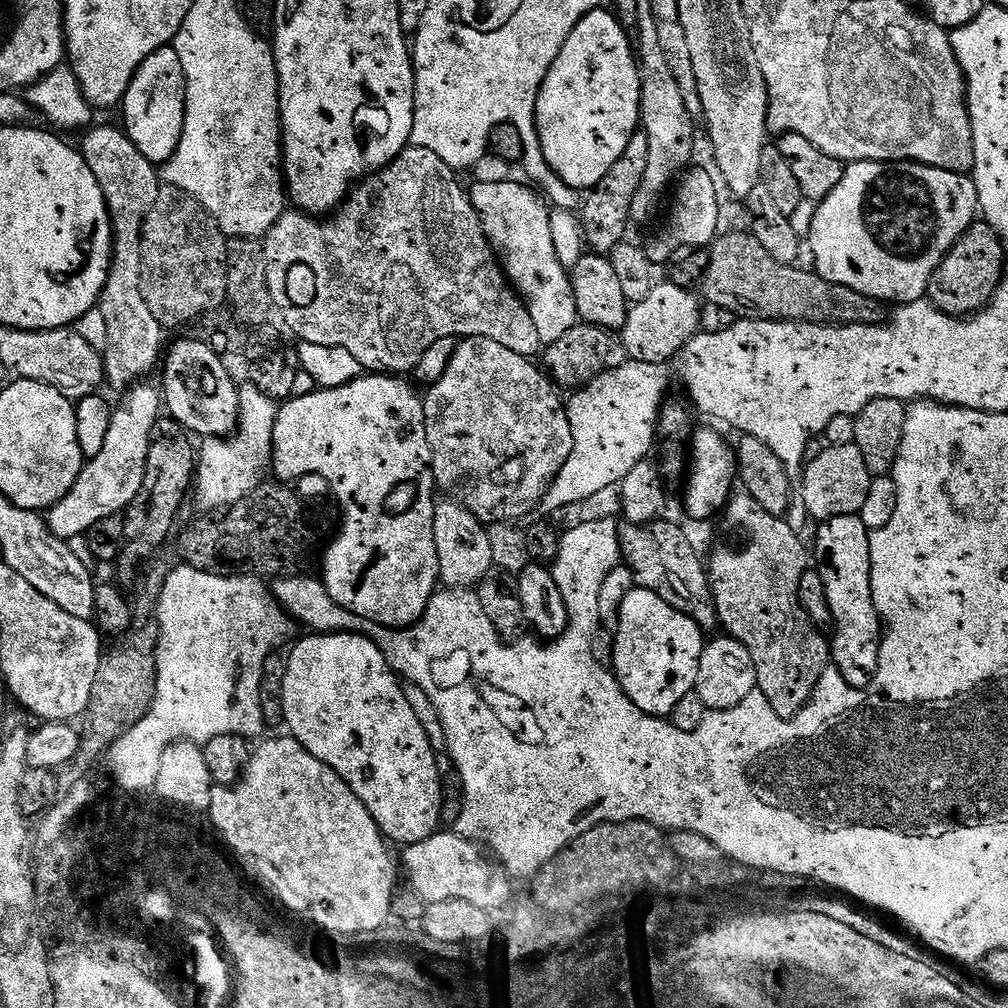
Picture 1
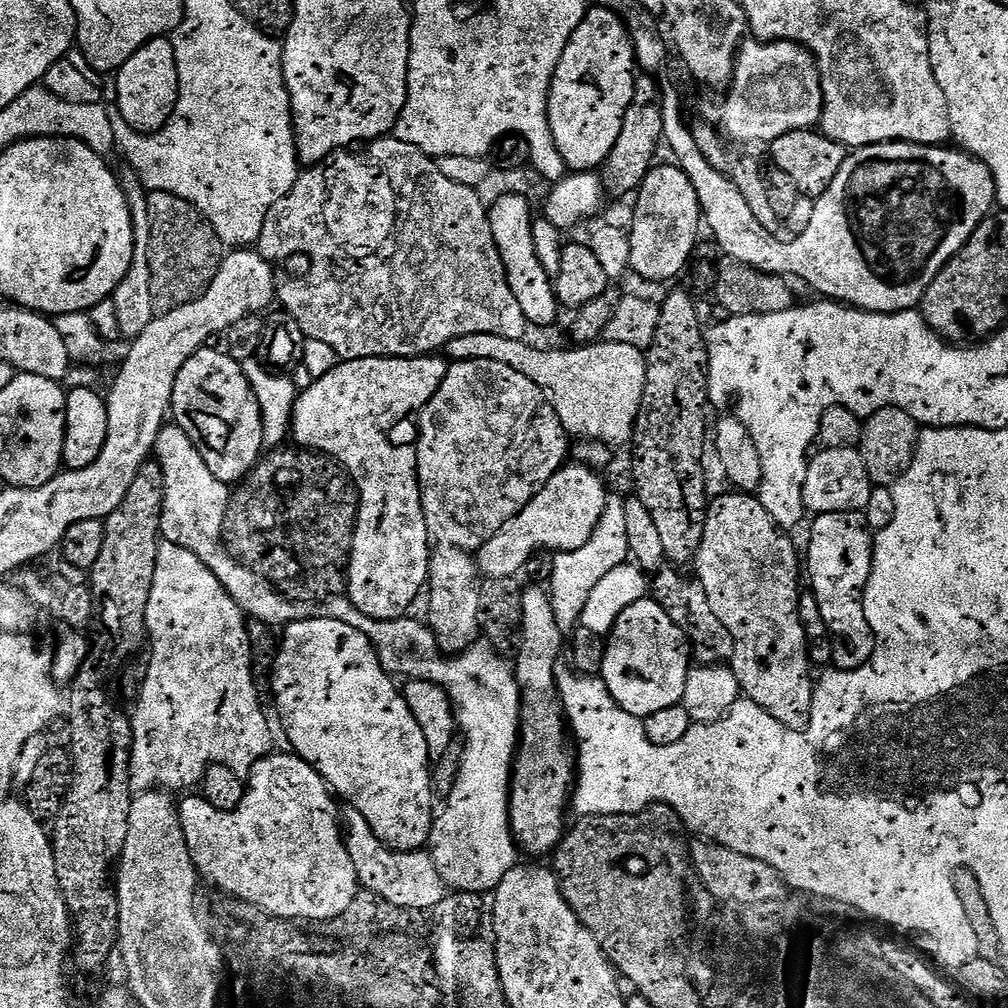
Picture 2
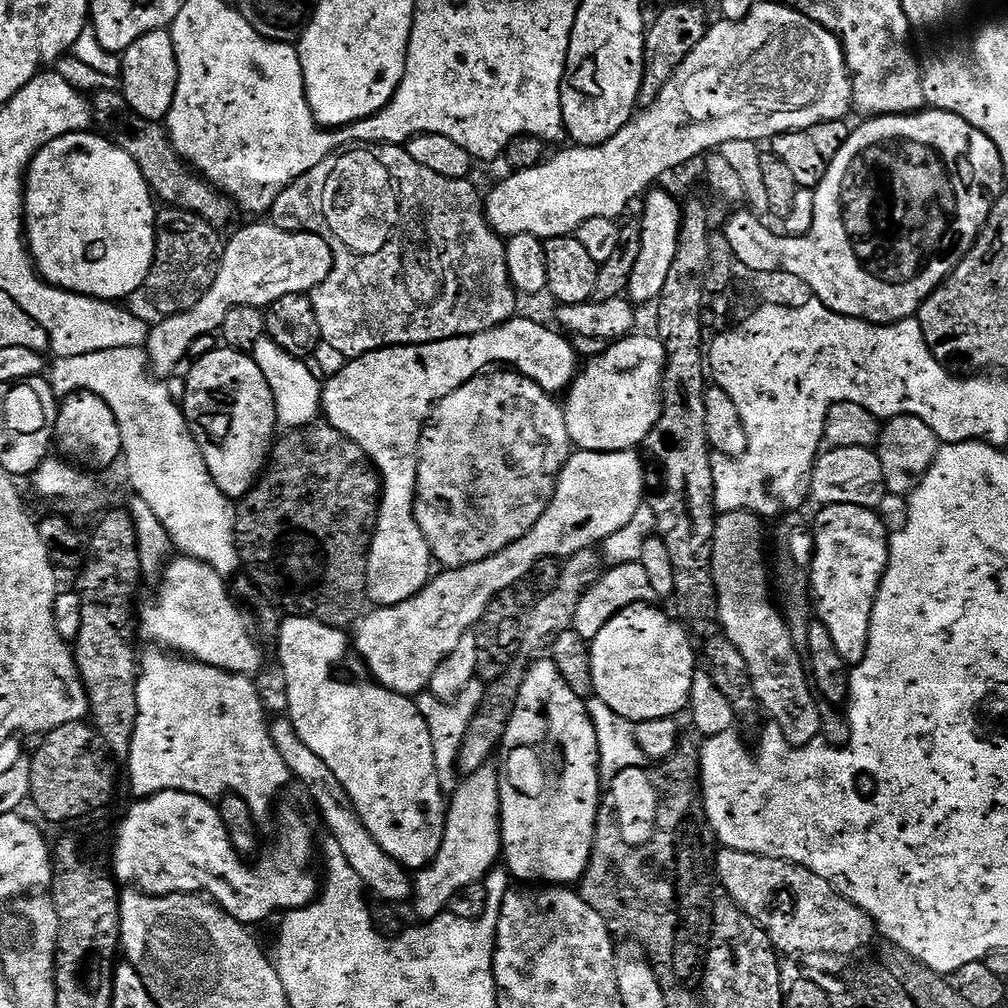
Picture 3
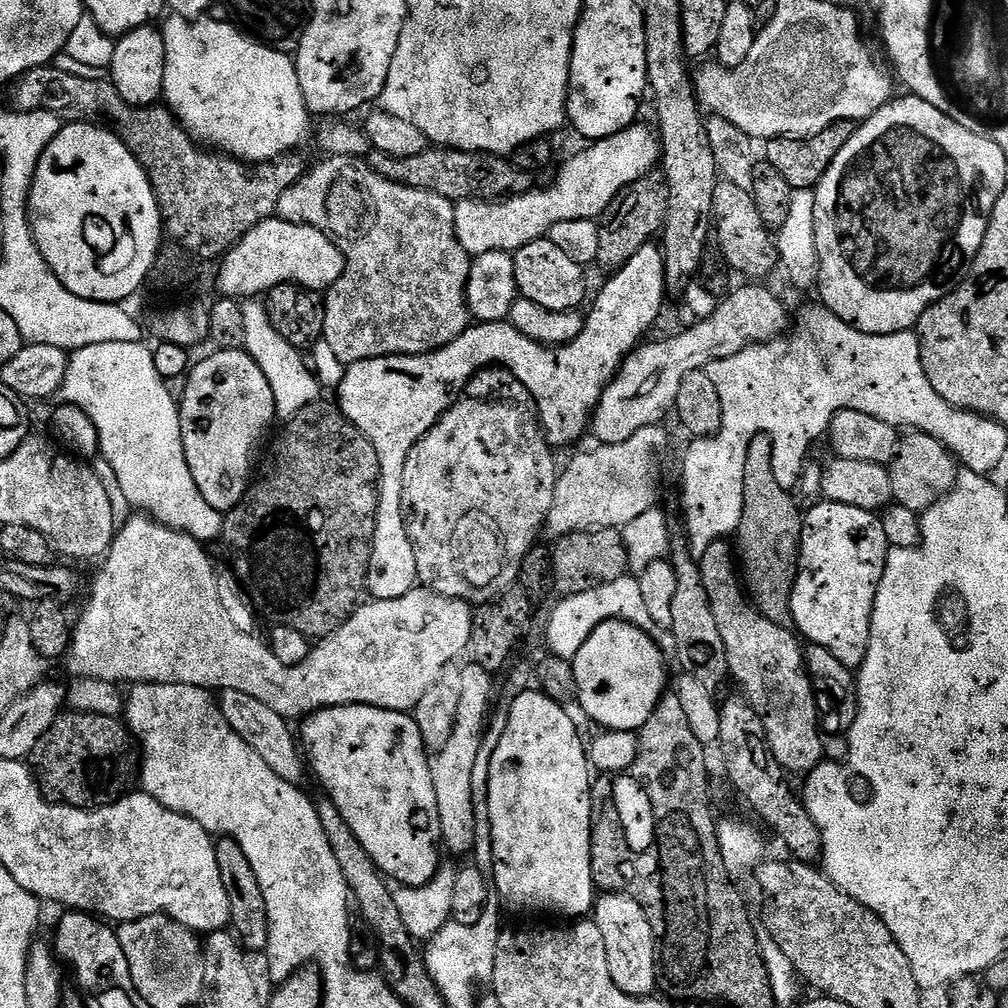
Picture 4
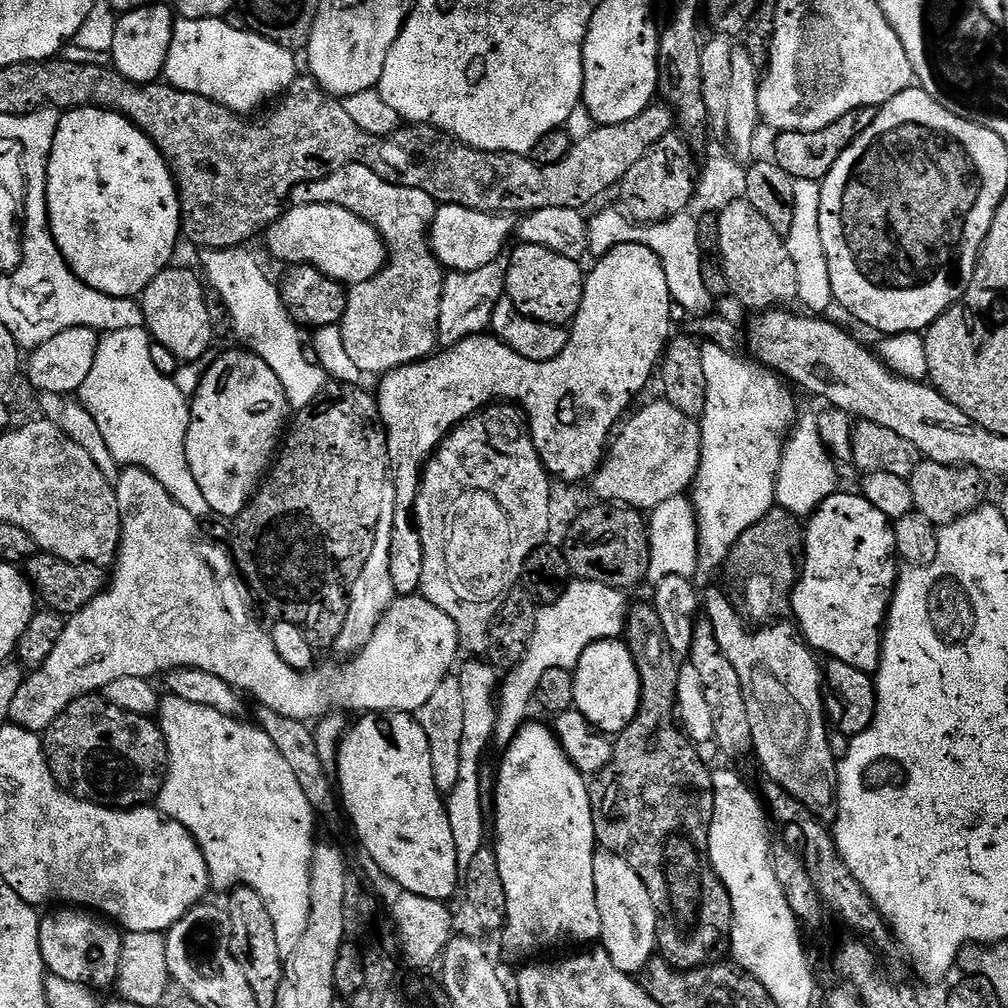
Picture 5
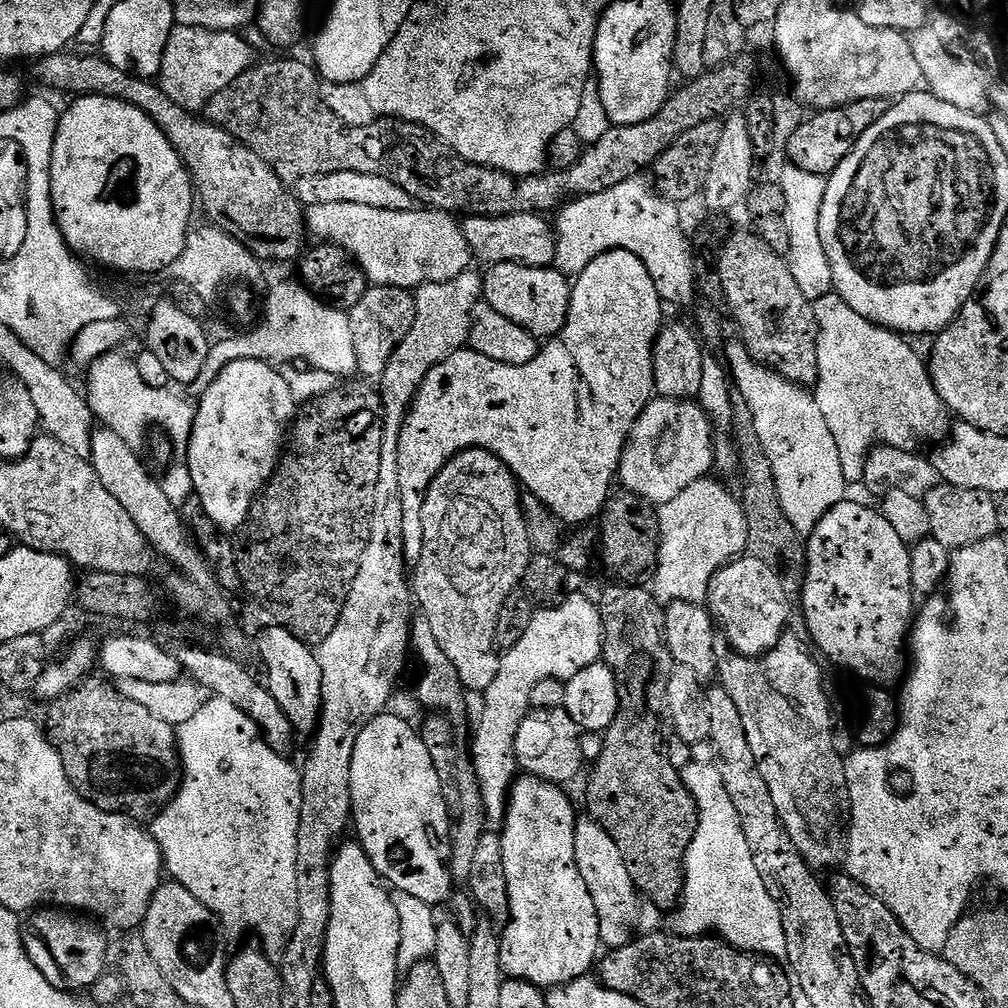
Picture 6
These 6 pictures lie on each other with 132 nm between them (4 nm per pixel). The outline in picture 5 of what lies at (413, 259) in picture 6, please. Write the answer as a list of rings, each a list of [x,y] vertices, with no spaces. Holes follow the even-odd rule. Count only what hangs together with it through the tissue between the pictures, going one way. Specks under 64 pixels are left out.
[[[333,204],[289,207],[267,229],[268,248],[285,265],[309,264],[339,284],[351,286],[374,278],[386,263],[384,240],[362,218]],[[453,204],[437,207],[436,217],[432,220],[430,247],[433,256],[445,269],[452,272],[469,272],[478,270],[487,264],[497,263],[504,243],[514,236],[514,220],[508,214],[479,212]]]

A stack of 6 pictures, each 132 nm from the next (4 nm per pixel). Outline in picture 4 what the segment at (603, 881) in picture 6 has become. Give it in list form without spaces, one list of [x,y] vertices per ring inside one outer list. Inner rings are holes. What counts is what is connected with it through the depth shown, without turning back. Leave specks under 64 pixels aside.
[[[623,891],[604,892],[596,901],[594,919],[606,938],[610,972],[616,985],[631,996],[651,997],[656,988],[657,929],[648,909],[636,897]]]

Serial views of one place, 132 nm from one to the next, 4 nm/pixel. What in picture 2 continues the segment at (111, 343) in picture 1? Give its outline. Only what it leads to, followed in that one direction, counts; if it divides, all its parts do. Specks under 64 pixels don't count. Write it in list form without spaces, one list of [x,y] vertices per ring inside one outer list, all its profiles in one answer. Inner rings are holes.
[[[124,166],[119,169],[118,175],[120,185],[126,194],[126,202],[132,211],[132,225],[136,231],[136,241],[134,242],[134,258],[130,270],[126,274],[126,278],[122,278],[122,282],[118,282],[116,291],[112,293],[111,303],[116,303],[116,324],[120,327],[119,335],[124,338],[135,338],[142,335],[146,330],[146,326],[150,326],[150,322],[155,320],[158,315],[158,309],[154,306],[154,294],[150,294],[150,282],[152,275],[150,274],[150,206],[148,205],[149,191],[138,178],[138,174],[134,169]]]

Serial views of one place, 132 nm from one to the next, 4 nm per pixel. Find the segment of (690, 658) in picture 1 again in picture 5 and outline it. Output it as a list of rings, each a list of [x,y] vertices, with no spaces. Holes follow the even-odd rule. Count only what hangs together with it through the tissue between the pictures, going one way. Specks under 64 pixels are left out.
[[[623,639],[599,640],[589,646],[576,663],[574,705],[589,724],[601,734],[619,734],[638,714],[640,709],[640,678],[638,666]]]

